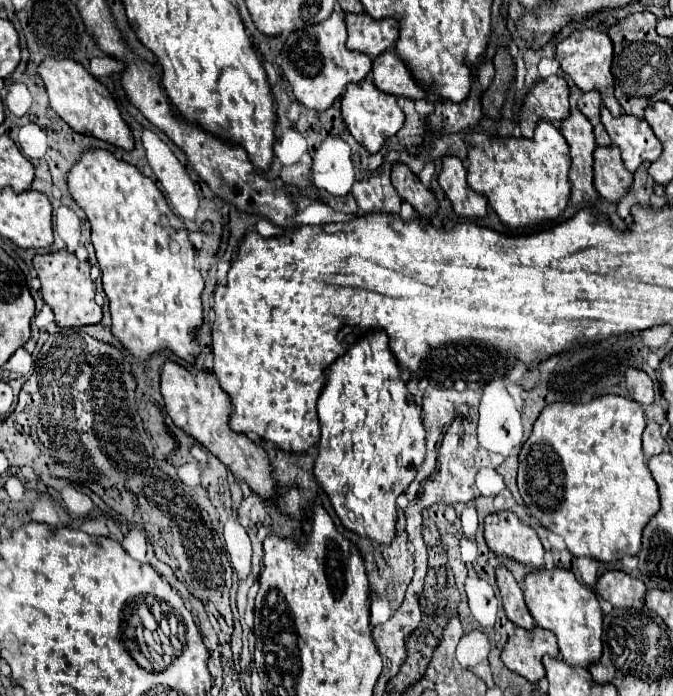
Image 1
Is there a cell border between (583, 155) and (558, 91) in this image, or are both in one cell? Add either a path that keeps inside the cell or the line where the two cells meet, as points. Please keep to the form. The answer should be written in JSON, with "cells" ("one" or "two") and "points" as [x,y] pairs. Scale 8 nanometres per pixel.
{"cells":"two","points":[[557,124],[559,121],[562,121],[563,119],[565,119],[565,117],[569,116],[570,109]]}

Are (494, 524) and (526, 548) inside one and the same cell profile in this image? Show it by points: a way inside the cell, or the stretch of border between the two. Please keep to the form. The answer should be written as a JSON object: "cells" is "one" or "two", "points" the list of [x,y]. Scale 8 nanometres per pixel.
{"cells":"one","points":[[510,539]]}

